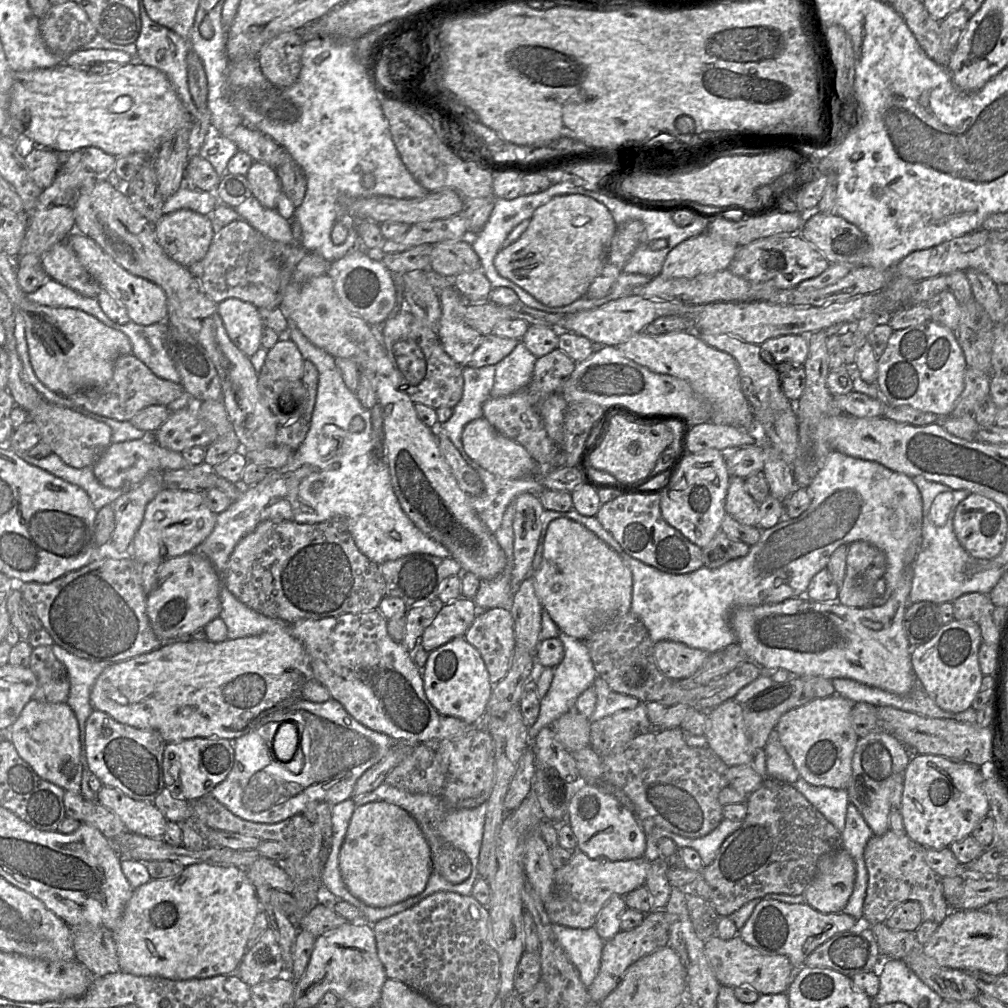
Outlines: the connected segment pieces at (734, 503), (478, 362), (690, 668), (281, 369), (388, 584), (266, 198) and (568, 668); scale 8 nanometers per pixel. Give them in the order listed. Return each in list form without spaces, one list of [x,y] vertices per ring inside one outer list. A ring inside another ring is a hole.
[[[731,476],[727,490],[725,511],[739,523],[757,527],[759,505],[745,489],[744,478]]]
[[[493,333],[484,335],[479,346],[467,360],[466,366],[481,368],[496,365],[507,357],[520,340],[497,336]]]
[[[663,640],[655,643],[654,656],[663,675],[681,680],[694,674],[703,665],[709,653],[680,642]]]
[[[285,335],[268,350],[264,365],[274,379],[299,380],[303,364],[304,358],[297,345]]]
[[[411,554],[379,565],[385,580],[385,597],[401,598],[409,607],[432,604],[438,599],[441,584],[447,578],[460,576],[462,567],[455,559],[439,558],[428,554]]]
[[[253,162],[245,175],[252,197],[255,197],[264,207],[275,209],[281,185],[276,170],[263,162]]]
[[[560,632],[557,638],[563,643],[564,658],[554,668],[554,678],[548,693],[541,700],[540,713],[536,723],[528,729],[530,743],[536,739],[542,728],[551,726],[562,715],[573,710],[578,697],[594,684],[598,676],[585,641],[572,638],[563,632]]]

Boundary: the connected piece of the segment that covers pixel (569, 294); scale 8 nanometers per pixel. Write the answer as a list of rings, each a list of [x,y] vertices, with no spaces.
[[[568,194],[538,207],[518,240],[501,248],[494,267],[503,277],[549,307],[562,307],[585,296],[606,263],[616,223],[609,210],[593,198]]]

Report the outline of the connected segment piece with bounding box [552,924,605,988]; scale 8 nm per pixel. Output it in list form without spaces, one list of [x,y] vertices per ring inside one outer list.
[[[552,924],[552,929],[569,960],[578,970],[583,985],[589,988],[599,972],[605,941],[594,927],[579,929]]]

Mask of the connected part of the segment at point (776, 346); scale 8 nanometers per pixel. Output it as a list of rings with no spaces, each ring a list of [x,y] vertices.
[[[807,335],[772,338],[760,346],[760,356],[778,373],[803,367],[808,355]]]

